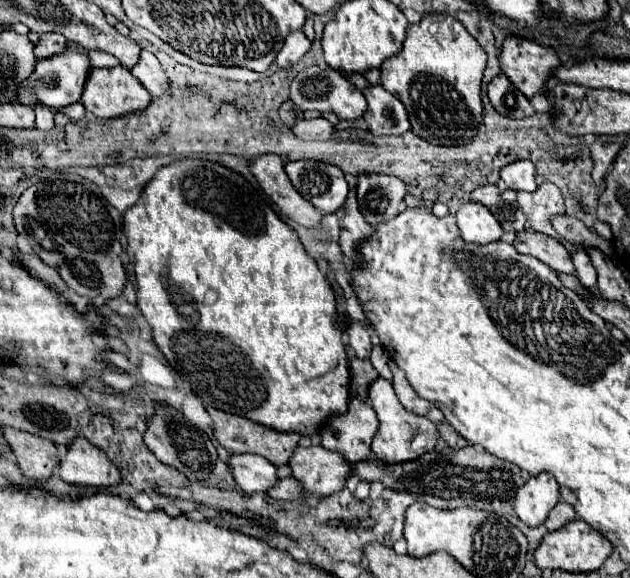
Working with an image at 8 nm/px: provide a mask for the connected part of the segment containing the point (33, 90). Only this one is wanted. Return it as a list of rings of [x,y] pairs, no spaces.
[[[64,51],[62,55],[54,55],[50,59],[42,59],[38,61],[34,73],[30,75],[30,79],[26,79],[20,89],[18,89],[18,101],[26,107],[34,107],[38,101],[48,105],[50,109],[58,109],[58,107],[68,107],[76,101],[80,101],[88,73],[92,69],[90,57],[82,51]]]

